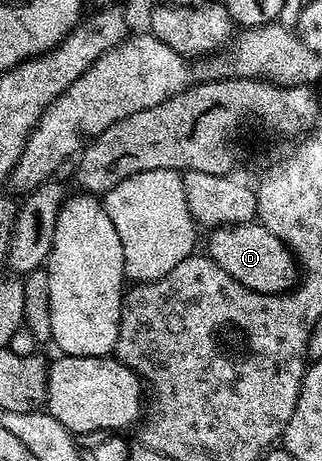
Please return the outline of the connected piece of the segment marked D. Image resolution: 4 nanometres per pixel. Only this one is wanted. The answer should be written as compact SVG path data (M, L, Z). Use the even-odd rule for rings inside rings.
M258 222L232 224L213 229L209 236L205 251L210 259L215 260L245 288L251 288L253 292L281 294L295 287L300 268L294 265L291 245L285 244L282 237L274 235L269 227L261 228Z

